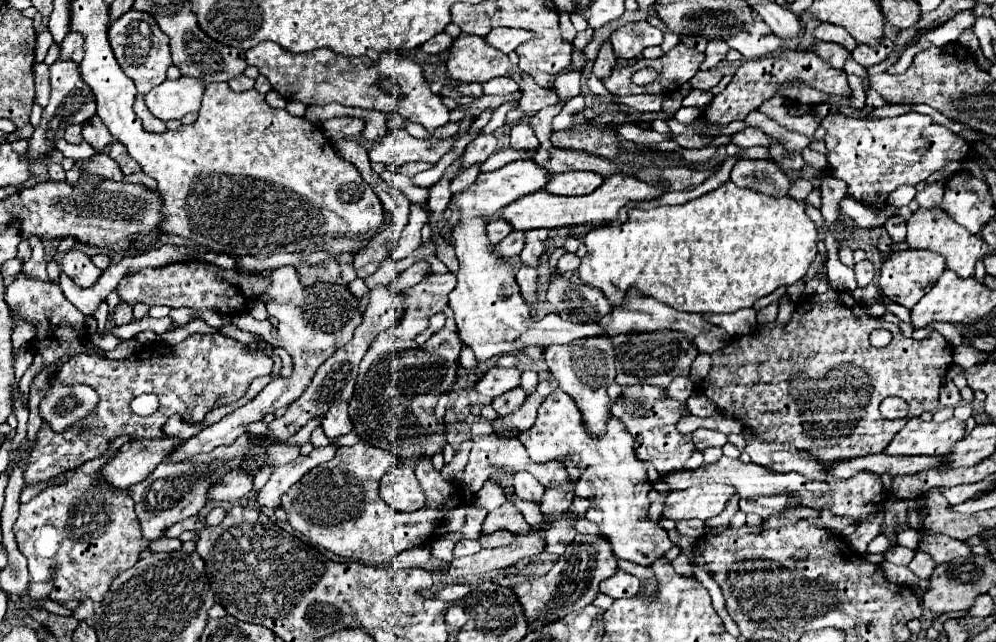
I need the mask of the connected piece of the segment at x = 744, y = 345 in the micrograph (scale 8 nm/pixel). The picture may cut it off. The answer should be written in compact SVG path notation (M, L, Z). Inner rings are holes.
M827 290L825 294L807 296L805 306L799 306L799 310L793 312L787 326L761 326L749 336L731 340L711 358L709 376L701 384L705 396L717 404L719 412L733 416L747 430L755 430L761 438L767 438L767 442L791 444L797 450L809 452L817 460L839 462L883 452L889 440L905 426L905 418L881 418L879 404L887 396L903 398L909 404L909 414L935 412L939 408L939 388L949 362L953 364L953 346L949 346L939 332L931 332L929 338L923 340L905 338L899 326L871 318L867 308L853 300L849 292ZM875 328L885 328L893 334L893 340L885 348L871 346L869 334Z

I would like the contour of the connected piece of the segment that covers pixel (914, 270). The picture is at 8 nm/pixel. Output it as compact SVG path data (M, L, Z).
M901 250L901 252L895 252L881 266L879 288L883 290L883 294L889 300L893 300L905 308L913 308L939 280L943 270L945 270L945 266L943 266L943 258L939 258L939 254L931 254L927 250Z

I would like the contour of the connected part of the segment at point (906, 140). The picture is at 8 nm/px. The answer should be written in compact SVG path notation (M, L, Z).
M909 112L909 114L897 116L897 118L879 118L879 120L829 114L821 122L823 122L823 128L827 130L825 144L827 144L827 162L831 166L829 174L847 184L847 194L845 194L847 198L853 198L865 206L875 206L875 208L883 208L887 204L887 196L897 186L903 186L903 184L915 186L915 184L927 180L933 172L945 168L947 162L965 160L971 150L971 146L965 138L935 124L931 116L925 116L919 112Z

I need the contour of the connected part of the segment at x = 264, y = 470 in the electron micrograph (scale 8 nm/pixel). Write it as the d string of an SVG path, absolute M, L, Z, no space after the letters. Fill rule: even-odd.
M262 467L254 474L254 483L253 483L253 501L256 500L258 491L262 489L262 487L269 480L270 476L274 471L274 467Z

